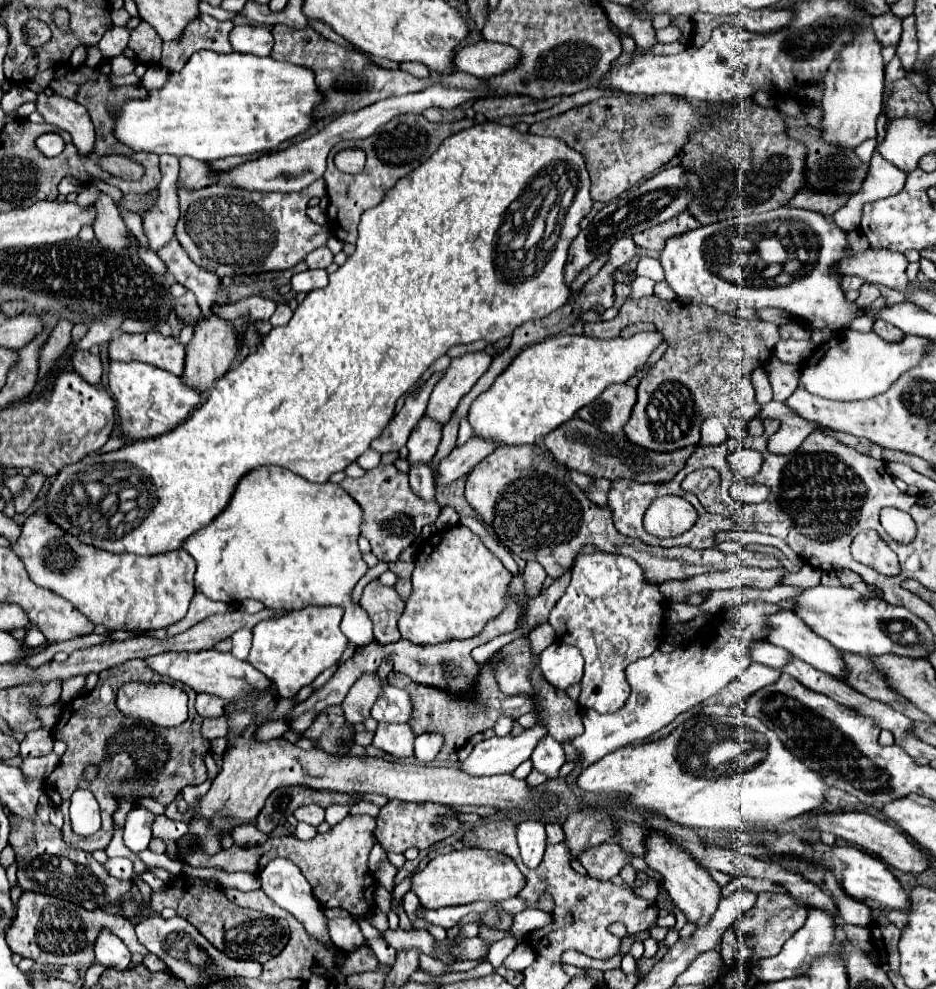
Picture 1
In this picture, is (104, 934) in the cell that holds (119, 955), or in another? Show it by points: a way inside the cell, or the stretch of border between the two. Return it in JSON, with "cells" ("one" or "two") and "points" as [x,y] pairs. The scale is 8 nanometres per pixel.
{"cells":"one","points":[[111,945]]}

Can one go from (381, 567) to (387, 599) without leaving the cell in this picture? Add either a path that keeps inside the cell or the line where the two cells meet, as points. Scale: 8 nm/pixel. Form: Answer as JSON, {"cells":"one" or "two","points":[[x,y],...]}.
{"cells":"two","points":[[358,604],[359,599],[361,599],[361,595],[363,595],[363,589],[365,589],[365,587],[369,583],[371,583],[371,581],[377,581]]}

